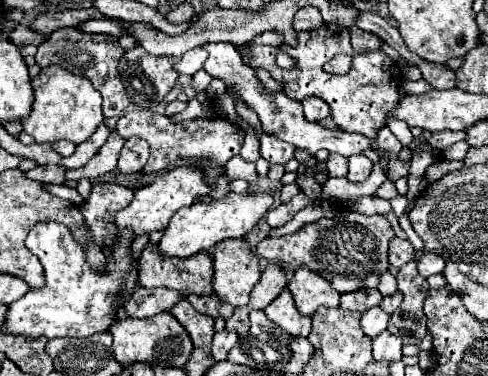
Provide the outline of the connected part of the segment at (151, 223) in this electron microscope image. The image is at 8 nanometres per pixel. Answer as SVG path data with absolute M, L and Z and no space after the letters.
M179 166L171 172L167 172L165 176L157 178L153 184L143 186L141 190L135 192L135 198L131 200L131 204L127 208L119 210L115 216L117 232L121 234L123 230L131 228L133 236L141 236L141 234L151 234L151 232L163 230L179 208L191 206L197 196L205 196L205 194L209 194L209 186L203 182L201 170L193 168L193 166Z

